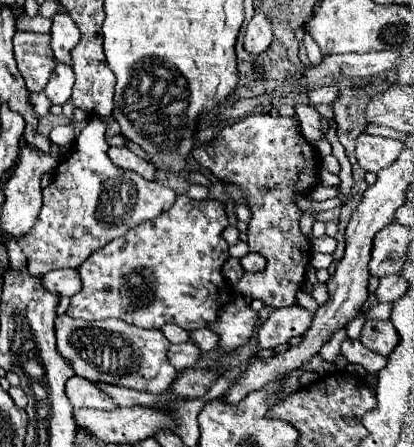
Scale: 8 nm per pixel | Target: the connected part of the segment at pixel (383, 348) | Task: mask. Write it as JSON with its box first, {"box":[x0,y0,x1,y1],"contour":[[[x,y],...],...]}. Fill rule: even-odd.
{"box":[360,320,398,356],"contour":[[[372,320],[364,324],[360,342],[372,352],[380,356],[388,356],[398,344],[398,334],[390,320]]]}

